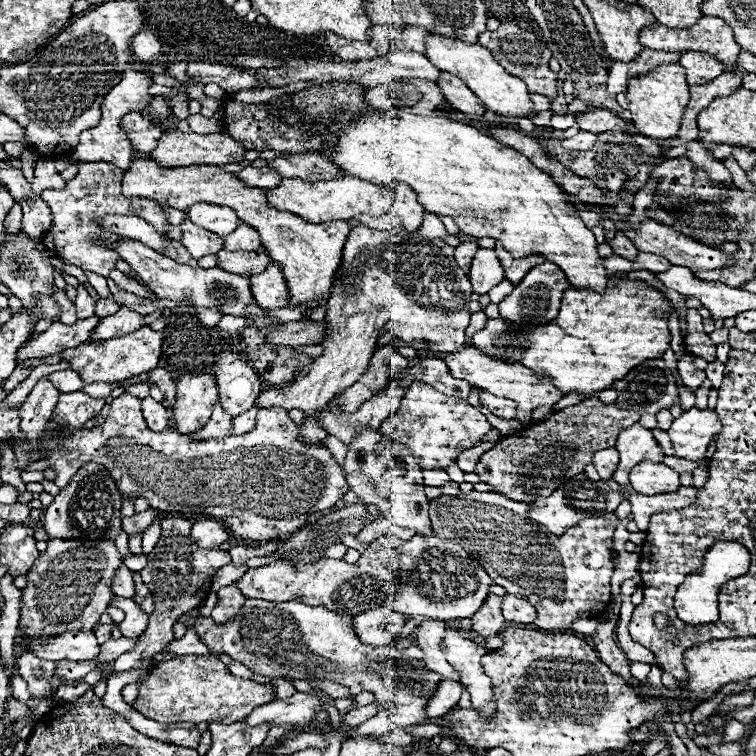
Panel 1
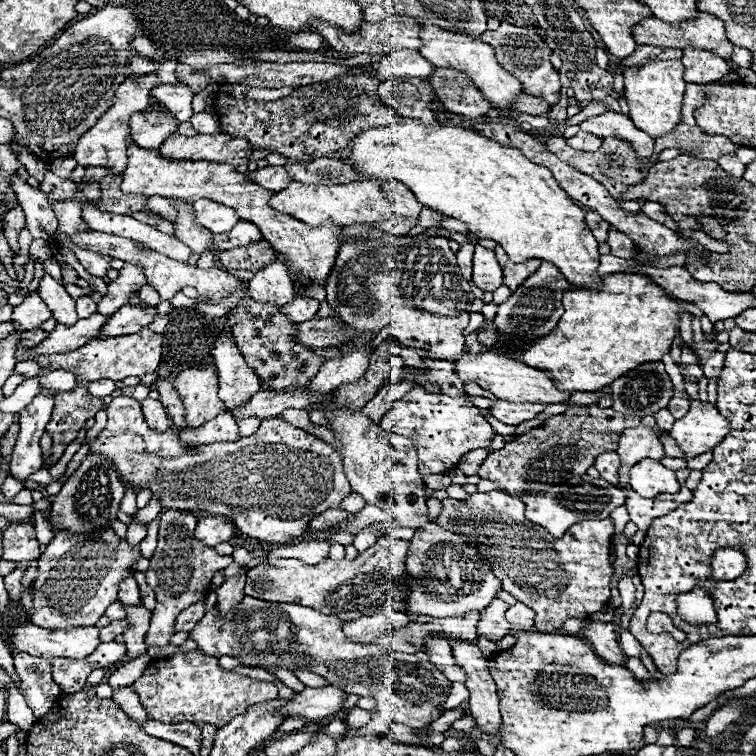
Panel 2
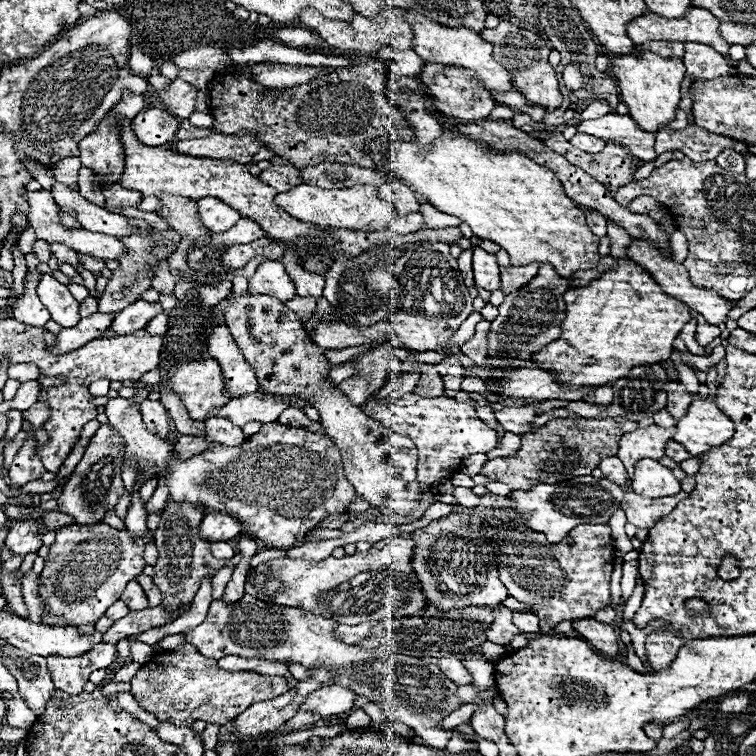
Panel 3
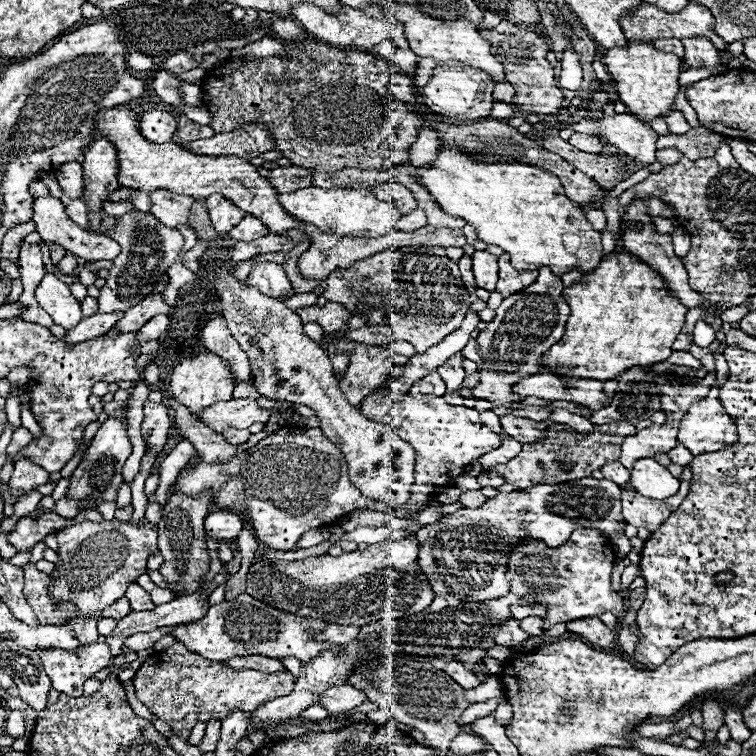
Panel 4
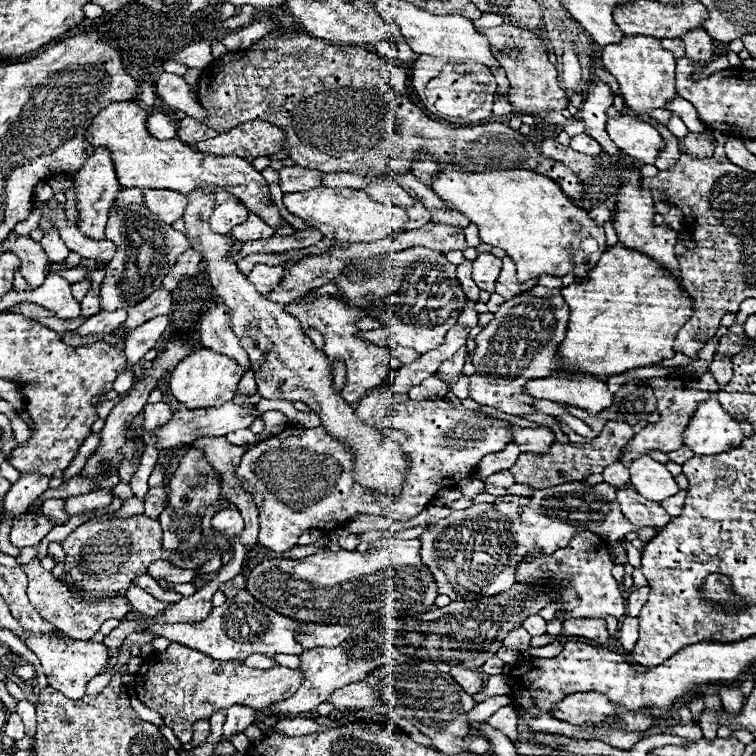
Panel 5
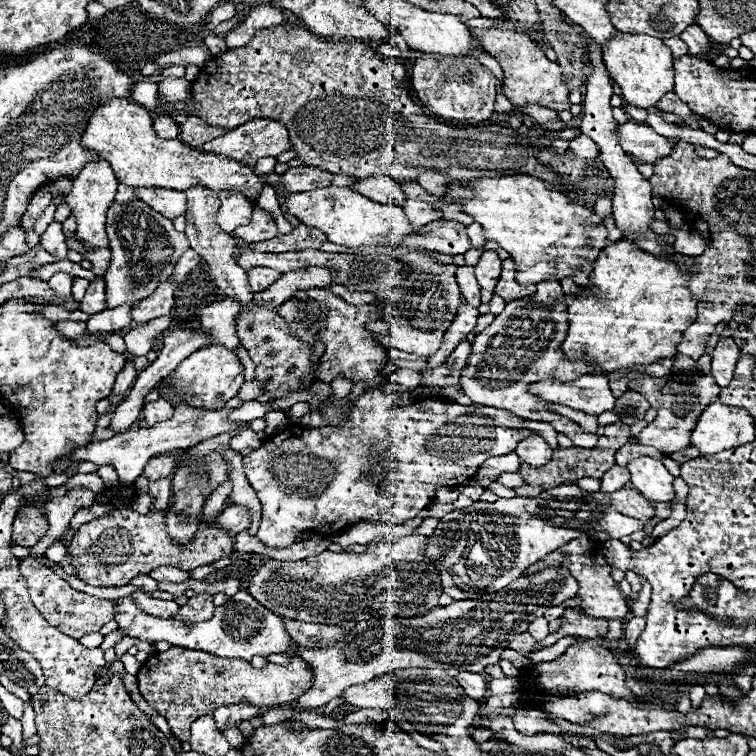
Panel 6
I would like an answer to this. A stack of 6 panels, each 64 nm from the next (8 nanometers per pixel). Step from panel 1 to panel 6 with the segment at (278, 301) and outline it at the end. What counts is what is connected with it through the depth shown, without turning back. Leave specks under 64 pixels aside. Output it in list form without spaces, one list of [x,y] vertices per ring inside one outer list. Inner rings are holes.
[[[252,268],[246,272],[248,278],[248,286],[252,292],[262,292],[266,290],[270,284],[274,284],[282,274],[278,270],[272,268]]]

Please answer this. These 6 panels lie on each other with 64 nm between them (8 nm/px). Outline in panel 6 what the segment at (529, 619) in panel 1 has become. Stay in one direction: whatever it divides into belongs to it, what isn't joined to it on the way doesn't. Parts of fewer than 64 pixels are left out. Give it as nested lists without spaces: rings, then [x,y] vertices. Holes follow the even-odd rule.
[[[538,618],[538,620],[534,620],[534,622],[530,622],[530,626],[528,626],[528,632],[530,632],[530,636],[534,636],[536,640],[542,640],[542,638],[546,638],[550,632],[548,632],[548,620],[546,618]]]

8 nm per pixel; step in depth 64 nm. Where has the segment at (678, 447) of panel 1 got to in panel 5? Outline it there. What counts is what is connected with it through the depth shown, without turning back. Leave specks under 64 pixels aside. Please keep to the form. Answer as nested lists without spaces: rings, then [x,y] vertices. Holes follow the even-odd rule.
[[[706,400],[694,412],[690,426],[684,432],[686,446],[696,454],[720,454],[742,444],[752,436],[752,424],[748,420],[736,420],[730,416],[718,400]]]

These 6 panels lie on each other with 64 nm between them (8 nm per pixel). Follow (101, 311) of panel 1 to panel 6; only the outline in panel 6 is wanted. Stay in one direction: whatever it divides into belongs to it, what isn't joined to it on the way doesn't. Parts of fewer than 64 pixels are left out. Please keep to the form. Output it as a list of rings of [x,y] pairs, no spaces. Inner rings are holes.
[[[134,198],[126,204],[112,202],[106,214],[106,234],[110,238],[112,262],[104,276],[106,292],[108,292],[108,308],[116,308],[118,304],[138,304],[146,296],[158,288],[162,280],[166,280],[184,250],[190,248],[190,242],[184,232],[174,228],[174,222],[154,212],[146,202]]]

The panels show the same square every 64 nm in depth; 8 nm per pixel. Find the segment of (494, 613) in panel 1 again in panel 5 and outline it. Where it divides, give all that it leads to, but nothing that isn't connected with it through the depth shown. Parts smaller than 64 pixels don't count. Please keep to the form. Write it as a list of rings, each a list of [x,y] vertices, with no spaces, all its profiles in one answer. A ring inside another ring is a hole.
[[[516,628],[506,636],[506,640],[502,640],[502,644],[504,644],[504,648],[524,652],[530,648],[530,640],[532,640],[532,636],[524,628]]]

